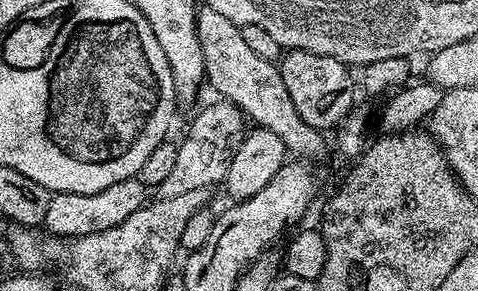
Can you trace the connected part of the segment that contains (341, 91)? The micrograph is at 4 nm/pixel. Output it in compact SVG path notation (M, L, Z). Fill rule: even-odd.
M292 50L283 53L280 69L284 88L288 88L288 96L292 96L292 104L296 104L296 112L300 112L304 124L323 132L333 131L355 109L356 82L350 79L352 70L345 62L316 52Z

